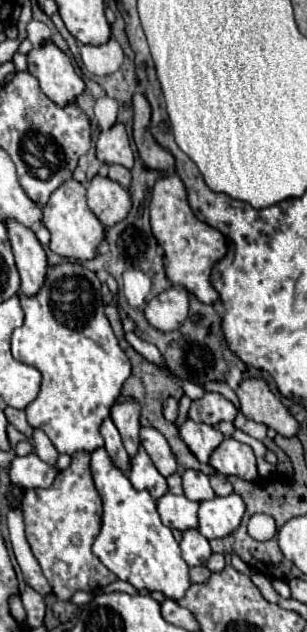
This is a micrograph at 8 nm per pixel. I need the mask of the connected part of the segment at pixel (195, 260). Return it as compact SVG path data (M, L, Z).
M177 174L163 176L155 182L149 210L151 210L153 236L157 238L159 246L165 250L165 272L169 282L173 286L183 286L185 290L193 292L205 304L213 304L215 300L219 300L219 294L209 284L209 274L213 264L221 260L223 254L227 252L227 240L223 238L223 234L219 234L219 230L195 218L187 202L183 182Z

